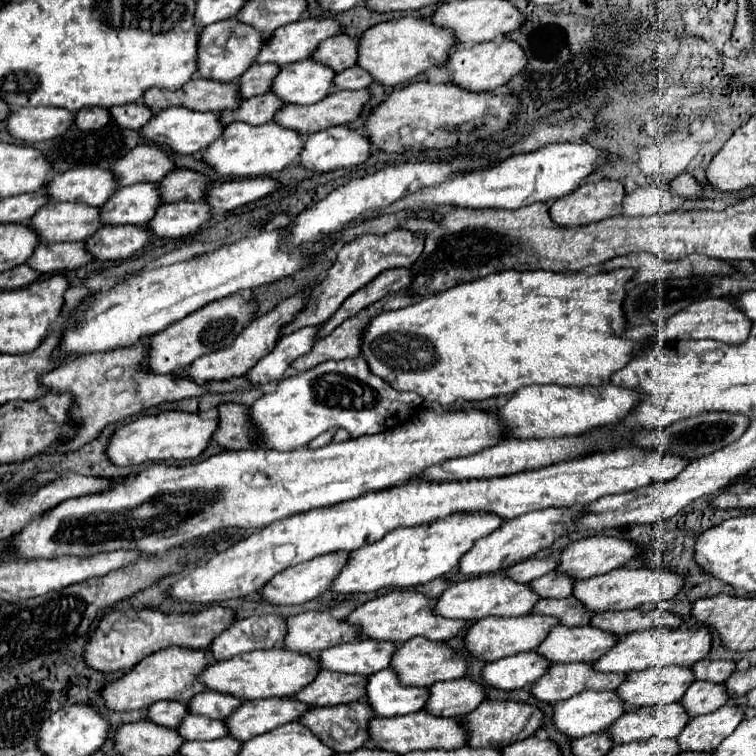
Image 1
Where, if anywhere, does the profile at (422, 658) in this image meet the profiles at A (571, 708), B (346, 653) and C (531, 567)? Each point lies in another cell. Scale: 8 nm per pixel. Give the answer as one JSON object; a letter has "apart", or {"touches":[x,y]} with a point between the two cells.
{"A":"apart","B":{"touches":[391,656]},"C":"apart"}

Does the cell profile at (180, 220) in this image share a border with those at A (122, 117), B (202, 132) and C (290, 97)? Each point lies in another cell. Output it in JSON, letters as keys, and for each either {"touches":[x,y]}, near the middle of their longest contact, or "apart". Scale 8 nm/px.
{"A":"apart","B":"apart","C":"apart"}

